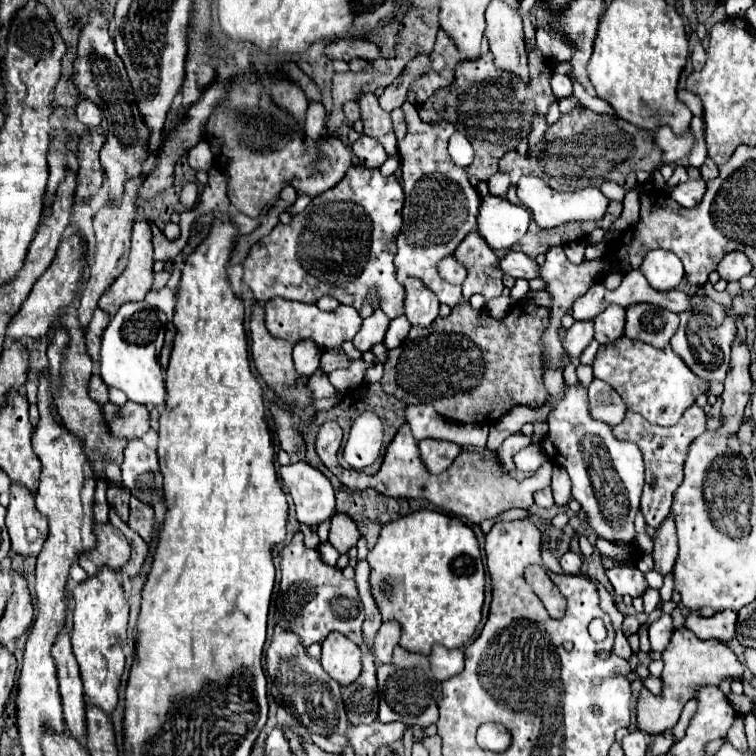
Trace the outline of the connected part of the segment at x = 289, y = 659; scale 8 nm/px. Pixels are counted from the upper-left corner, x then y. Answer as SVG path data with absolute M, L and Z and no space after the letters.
M277 628L273 640L265 654L267 664L267 682L269 690L273 690L275 700L281 702L291 716L295 716L297 724L309 732L311 742L315 742L321 750L339 754L349 746L345 730L349 726L345 716L345 706L341 700L341 686L325 674L319 660L307 654L307 648L299 642L299 636L291 630Z

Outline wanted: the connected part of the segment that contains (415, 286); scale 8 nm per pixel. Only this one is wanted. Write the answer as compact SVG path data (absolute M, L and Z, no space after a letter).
M419 278L405 280L405 316L413 326L429 326L439 316L437 296Z

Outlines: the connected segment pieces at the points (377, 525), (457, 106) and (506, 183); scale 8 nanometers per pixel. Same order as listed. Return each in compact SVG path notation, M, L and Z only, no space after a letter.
M331 476L329 480L335 486L337 512L343 512L355 520L367 548L375 546L375 542L379 538L379 530L383 528L383 524L391 522L397 514L409 512L409 510L391 510L389 508L391 498L379 494L373 488L349 490L335 476Z
M541 50L529 52L529 72L531 84L525 84L523 80L519 80L519 76L495 68L493 56L489 52L475 60L459 62L459 66L455 66L453 84L437 90L423 106L419 106L419 116L423 122L453 122L455 128L469 138L475 150L475 160L465 168L469 176L487 180L493 172L497 172L499 158L515 150L521 138L527 138L533 118L547 114L549 104L555 96L549 84L551 62L541 54Z
M497 172L488 179L489 192L494 196L505 197L510 186L510 178L503 172Z

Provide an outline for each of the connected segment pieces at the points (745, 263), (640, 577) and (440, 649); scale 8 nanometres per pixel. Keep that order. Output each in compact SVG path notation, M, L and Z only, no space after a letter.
M739 250L727 254L727 256L721 260L719 268L717 268L717 272L721 274L721 278L725 278L727 282L741 280L743 276L751 274L751 270L753 270L753 266L751 266L749 258L747 258L743 252L739 252Z
M629 564L629 566L613 566L611 570L607 570L607 576L615 588L617 596L643 596L643 592L649 588L645 582L645 574L637 570L637 566Z
M433 646L429 654L429 664L433 676L441 682L447 680L463 670L463 652L461 650L449 650L445 646Z

